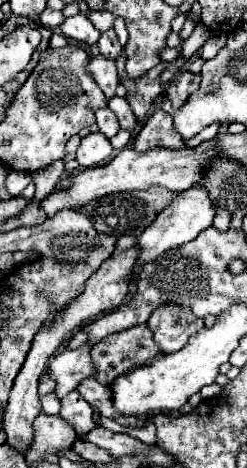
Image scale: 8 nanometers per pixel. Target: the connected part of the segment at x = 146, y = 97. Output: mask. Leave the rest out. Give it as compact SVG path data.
M121 52L121 56L117 58L117 70L119 70L119 78L123 80L123 86L127 88L129 96L127 102L137 118L137 122L145 122L147 116L151 116L151 104L155 102L155 98L161 94L161 90L157 90L157 78L161 76L161 72L171 66L163 62L159 66L155 66L153 70L149 70L145 76L137 78L137 80L129 80L127 72L125 72L125 54Z

